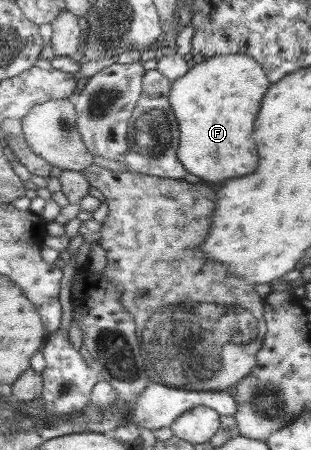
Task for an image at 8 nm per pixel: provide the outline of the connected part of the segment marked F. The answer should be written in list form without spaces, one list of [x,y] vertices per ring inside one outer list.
[[[228,54],[204,60],[192,69],[186,76],[173,82],[171,90],[171,105],[181,126],[180,150],[177,155],[182,158],[182,164],[190,174],[200,176],[208,182],[224,182],[228,178],[240,178],[254,174],[260,164],[258,146],[252,138],[254,122],[262,108],[264,96],[272,85],[264,67],[249,54]]]

